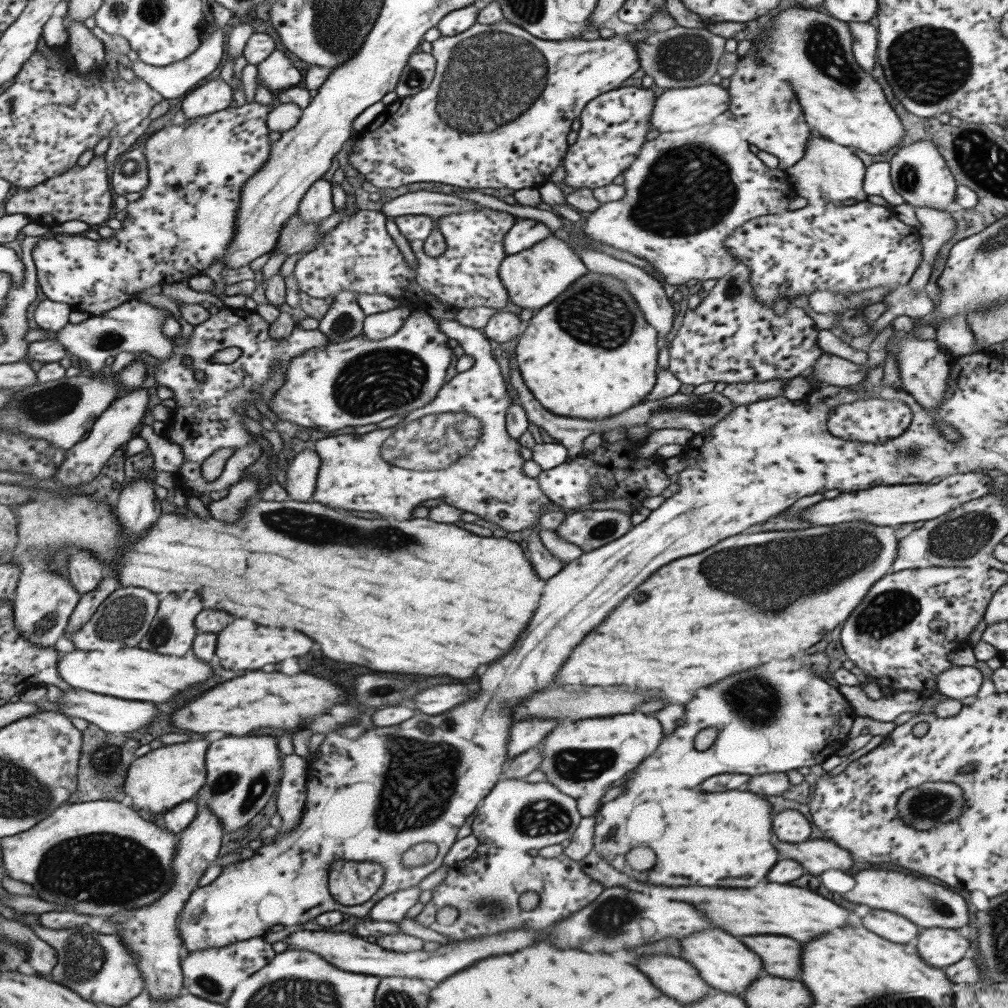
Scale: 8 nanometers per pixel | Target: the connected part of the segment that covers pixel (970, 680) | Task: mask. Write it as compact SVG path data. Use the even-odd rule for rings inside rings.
M952 665L949 670L936 676L938 694L960 700L965 696L974 696L983 680L983 675L974 666Z

